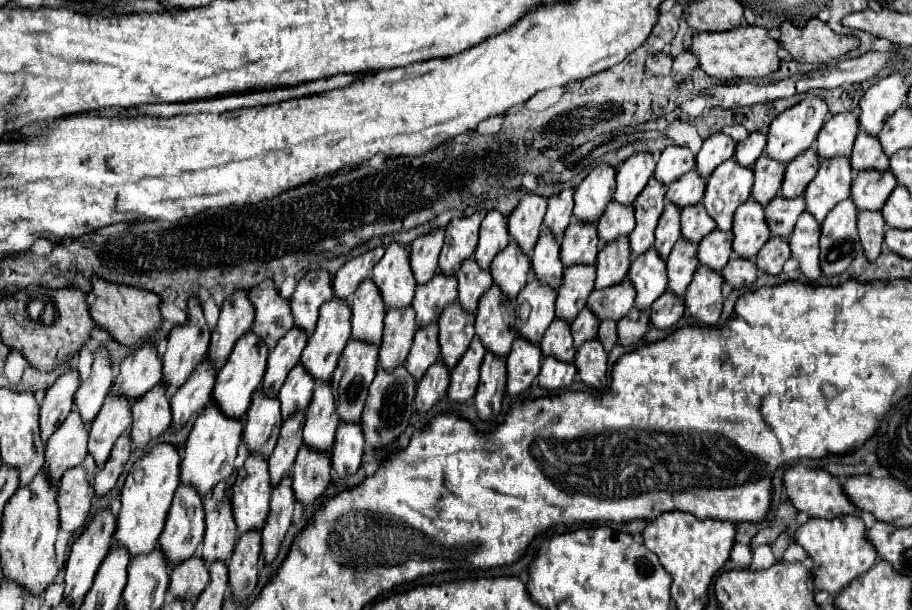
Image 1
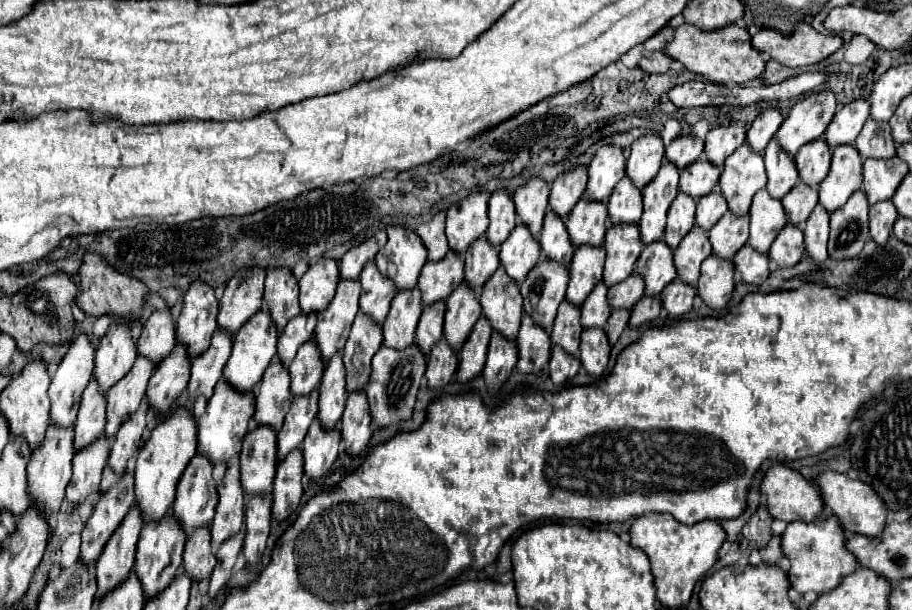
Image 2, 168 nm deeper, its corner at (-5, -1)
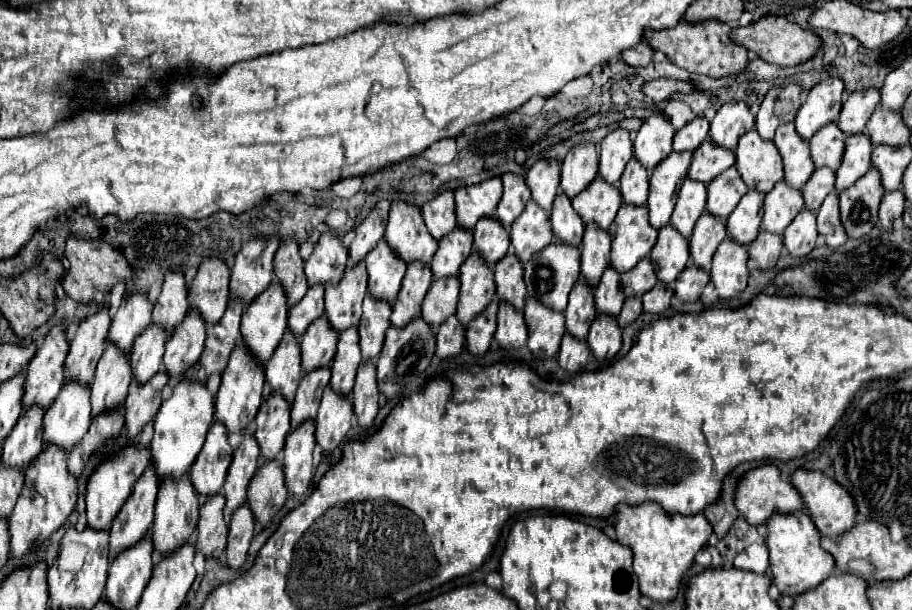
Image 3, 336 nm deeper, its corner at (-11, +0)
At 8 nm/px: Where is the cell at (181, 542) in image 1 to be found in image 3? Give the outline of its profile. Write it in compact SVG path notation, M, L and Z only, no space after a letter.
M216 420L210 426L204 448L200 450L190 470L190 478L198 494L212 496L220 492L226 478L226 470L232 462L232 452L234 450L228 444L228 432L224 424Z

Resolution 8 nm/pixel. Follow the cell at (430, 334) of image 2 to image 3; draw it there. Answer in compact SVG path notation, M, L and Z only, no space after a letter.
M456 276L434 280L422 304L422 318L428 324L434 324L434 328L438 328L438 324L442 324L444 318L456 314L458 292L460 292L460 282Z

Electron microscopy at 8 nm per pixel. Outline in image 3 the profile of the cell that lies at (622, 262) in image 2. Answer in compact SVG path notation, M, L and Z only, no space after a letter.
M632 204L620 206L610 234L612 268L616 268L618 274L632 270L642 258L646 258L658 238L658 230L648 222L648 208L632 208Z

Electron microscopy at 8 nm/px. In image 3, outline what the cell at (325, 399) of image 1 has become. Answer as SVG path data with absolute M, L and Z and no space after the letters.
M350 326L344 332L340 332L338 348L330 366L332 368L330 386L340 394L350 394L360 362L362 362L362 356L358 346L358 332L356 332L356 326Z

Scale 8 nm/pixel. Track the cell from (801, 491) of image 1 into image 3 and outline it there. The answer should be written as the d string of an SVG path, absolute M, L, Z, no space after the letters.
M774 464L768 466L758 466L750 472L746 472L740 480L738 486L734 490L734 506L738 510L738 516L744 518L750 526L760 526L764 524L764 520L772 514L790 514L802 508L802 500L800 494L796 492L796 488L792 488L790 480L782 480L780 478L780 470Z

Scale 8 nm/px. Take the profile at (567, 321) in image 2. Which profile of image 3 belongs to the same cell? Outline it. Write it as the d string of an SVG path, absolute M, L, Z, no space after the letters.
M578 280L574 284L564 316L566 316L566 330L578 340L586 340L590 324L596 318L596 306L594 306L594 288L588 286L584 280Z

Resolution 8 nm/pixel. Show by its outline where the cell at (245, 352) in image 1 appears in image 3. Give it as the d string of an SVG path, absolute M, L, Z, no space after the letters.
M276 282L268 286L242 314L242 336L248 350L266 362L280 344L288 328L288 302L284 288Z

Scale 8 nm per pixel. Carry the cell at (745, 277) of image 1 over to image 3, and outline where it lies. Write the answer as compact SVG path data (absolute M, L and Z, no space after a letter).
M762 230L758 238L748 246L748 252L750 252L750 258L756 260L760 270L772 270L780 258L782 248L784 248L782 236Z

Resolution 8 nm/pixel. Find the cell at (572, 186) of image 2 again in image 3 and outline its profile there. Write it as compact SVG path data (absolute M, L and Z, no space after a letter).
M590 142L574 144L566 158L562 160L562 190L574 198L578 196L598 174L598 152Z

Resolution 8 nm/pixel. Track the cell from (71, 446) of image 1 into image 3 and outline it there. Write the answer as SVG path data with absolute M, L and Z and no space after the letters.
M108 344L92 382L92 416L124 406L128 386L132 382L130 356L114 344Z

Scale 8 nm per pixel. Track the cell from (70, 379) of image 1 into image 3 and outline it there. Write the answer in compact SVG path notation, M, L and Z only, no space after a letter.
M100 308L90 314L80 326L70 342L70 352L66 358L66 374L80 378L80 382L92 382L96 364L104 352L104 340L108 336L110 316L108 308Z

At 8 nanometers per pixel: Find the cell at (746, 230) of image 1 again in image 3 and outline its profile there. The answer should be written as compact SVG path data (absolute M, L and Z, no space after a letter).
M778 180L764 200L762 230L782 234L802 208L804 208L802 192L790 186L786 180Z

